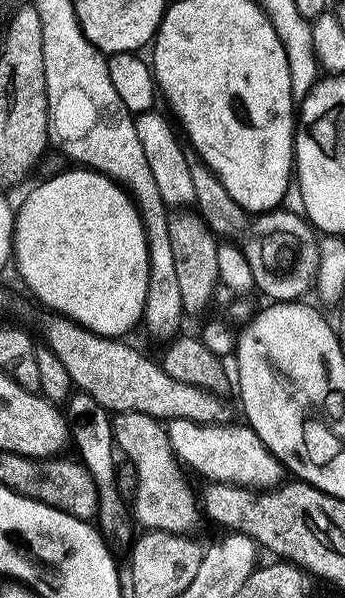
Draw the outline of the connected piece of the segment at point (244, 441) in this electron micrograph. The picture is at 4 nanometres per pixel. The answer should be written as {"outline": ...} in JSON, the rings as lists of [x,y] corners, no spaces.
{"outline":[[[171,420],[168,424],[170,447],[191,473],[207,476],[215,484],[236,484],[240,488],[273,490],[287,479],[286,467],[260,442],[249,426],[234,428],[229,424],[197,424],[191,420]]]}

